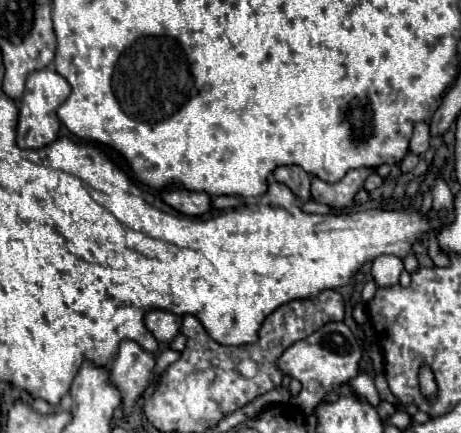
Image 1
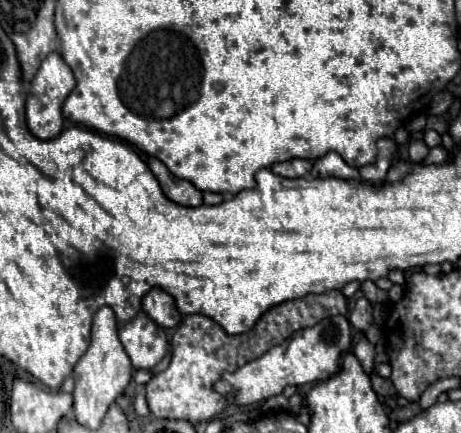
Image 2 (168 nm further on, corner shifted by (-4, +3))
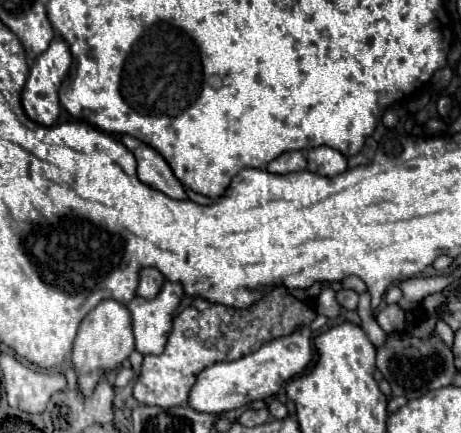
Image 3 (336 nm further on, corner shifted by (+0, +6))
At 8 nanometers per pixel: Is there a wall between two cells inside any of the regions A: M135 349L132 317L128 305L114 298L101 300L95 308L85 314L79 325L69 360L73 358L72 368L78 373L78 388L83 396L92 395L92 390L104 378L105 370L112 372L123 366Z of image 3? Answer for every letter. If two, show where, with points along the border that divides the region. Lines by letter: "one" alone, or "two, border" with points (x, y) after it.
A: one

